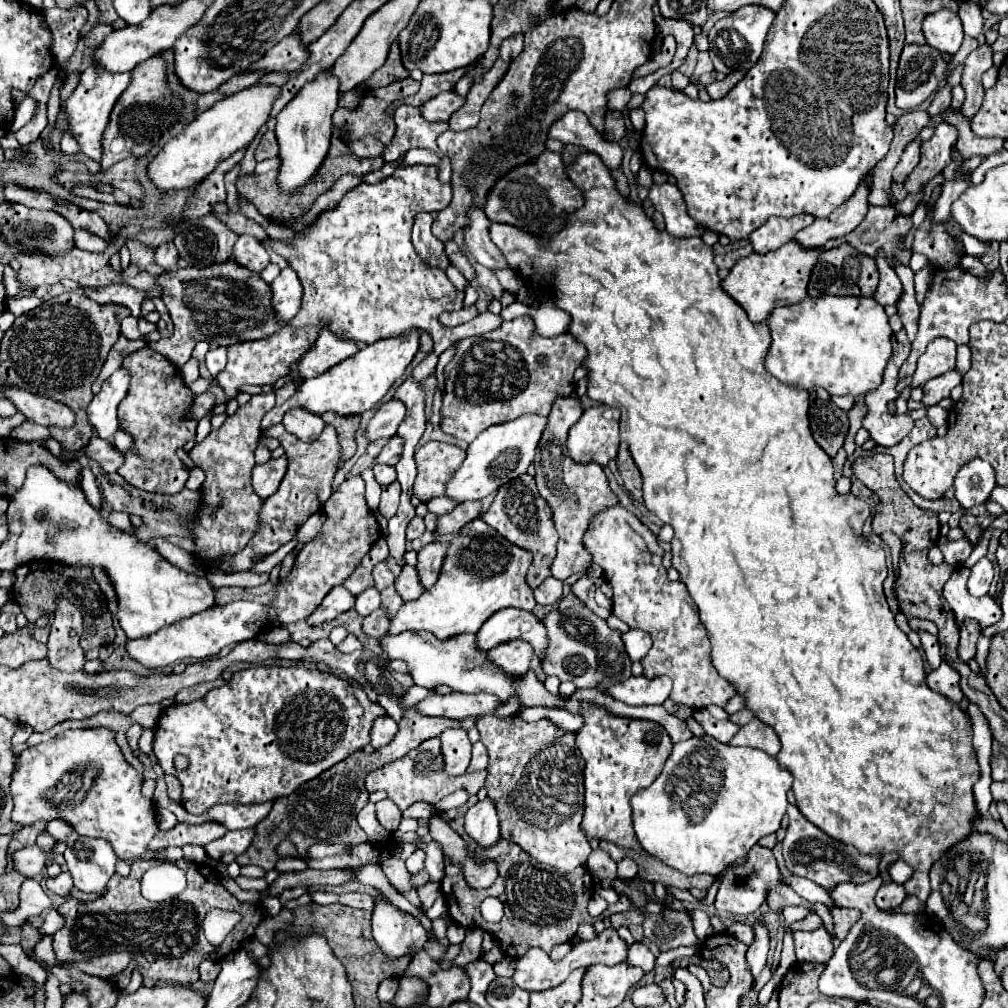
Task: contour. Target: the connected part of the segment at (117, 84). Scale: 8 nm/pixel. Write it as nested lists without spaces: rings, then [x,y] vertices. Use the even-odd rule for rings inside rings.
[[[89,67],[81,73],[79,85],[71,93],[71,97],[67,97],[63,103],[65,121],[67,121],[65,131],[69,131],[77,139],[81,151],[95,161],[101,159],[101,133],[105,131],[105,125],[109,123],[109,113],[113,105],[117,103],[117,97],[125,91],[127,83],[129,83],[129,73],[113,75],[113,73],[101,73],[101,69]]]

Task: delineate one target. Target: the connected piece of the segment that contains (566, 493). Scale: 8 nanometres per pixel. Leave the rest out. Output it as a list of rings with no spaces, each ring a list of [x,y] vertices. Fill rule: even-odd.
[[[559,395],[553,401],[551,413],[547,415],[547,425],[543,429],[541,441],[537,445],[535,455],[535,481],[541,497],[553,511],[553,523],[559,533],[557,541],[557,555],[551,565],[551,573],[555,579],[565,581],[573,573],[581,573],[591,565],[589,553],[581,549],[581,537],[585,535],[585,527],[589,525],[591,517],[609,505],[617,505],[617,495],[609,489],[607,477],[601,467],[595,463],[575,463],[567,451],[567,433],[571,425],[583,415],[583,405],[579,397],[563,397]]]

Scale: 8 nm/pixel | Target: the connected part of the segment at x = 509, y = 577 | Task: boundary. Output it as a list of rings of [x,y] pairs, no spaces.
[[[479,517],[453,535],[437,583],[417,601],[409,601],[399,607],[399,611],[391,617],[387,635],[399,635],[403,631],[429,631],[437,639],[447,641],[455,635],[477,633],[477,629],[481,629],[481,625],[499,609],[513,607],[531,611],[535,607],[533,589],[525,585],[529,565],[531,553],[509,545],[509,541],[505,541]]]

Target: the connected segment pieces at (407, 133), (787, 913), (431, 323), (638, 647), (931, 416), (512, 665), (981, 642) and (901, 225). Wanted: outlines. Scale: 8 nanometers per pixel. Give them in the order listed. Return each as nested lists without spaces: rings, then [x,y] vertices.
[[[401,105],[395,111],[395,137],[389,145],[385,145],[383,149],[383,159],[385,161],[395,161],[399,159],[403,153],[407,153],[407,149],[413,147],[427,147],[433,149],[439,157],[441,157],[441,181],[449,181],[451,179],[451,161],[449,157],[445,157],[445,153],[439,151],[435,139],[449,129],[447,123],[431,123],[425,121],[421,111],[417,107],[409,107],[409,105]]]
[[[785,907],[783,909],[783,917],[785,917],[785,931],[789,931],[789,925],[795,921],[795,919],[801,919],[801,917],[805,917],[807,915],[807,911],[803,909],[803,907]]]
[[[409,165],[397,167],[395,173],[379,183],[361,183],[347,191],[343,199],[333,207],[323,211],[313,225],[303,231],[295,231],[293,243],[285,243],[281,239],[269,239],[269,247],[287,259],[289,267],[297,273],[303,285],[303,299],[299,313],[277,333],[267,339],[257,341],[243,341],[227,347],[227,365],[223,373],[217,375],[219,387],[227,393],[227,397],[235,397],[239,387],[243,385],[263,386],[273,385],[277,379],[289,375],[291,365],[309,349],[319,337],[323,327],[329,327],[335,337],[361,341],[361,343],[375,343],[379,339],[399,337],[409,329],[425,331],[433,339],[433,350],[412,371],[412,377],[420,383],[429,375],[435,373],[439,356],[445,349],[449,349],[455,341],[475,337],[475,321],[471,329],[465,327],[445,329],[439,325],[439,315],[445,311],[457,311],[463,307],[463,293],[455,289],[455,285],[447,279],[445,271],[431,267],[423,261],[411,243],[411,229],[413,221],[419,213],[433,213],[445,209],[453,199],[451,183],[439,181],[439,167],[435,165]]]
[[[629,629],[627,633],[623,633],[623,643],[631,661],[641,661],[651,649],[651,637],[639,629]]]
[[[939,405],[929,407],[929,409],[927,409],[927,419],[931,421],[933,427],[941,427],[941,425],[947,423],[947,411],[945,411],[943,407],[939,407]]]
[[[509,641],[505,645],[497,645],[497,649],[491,649],[487,655],[487,661],[499,667],[507,677],[519,677],[521,673],[527,673],[531,653],[533,653],[533,647],[529,643]]]
[[[980,635],[976,644],[976,661],[980,667],[981,672],[986,670],[986,659],[989,654],[989,645],[991,637]]]
[[[869,203],[869,211],[867,211],[865,219],[857,225],[857,229],[853,229],[853,231],[851,231],[849,235],[845,235],[845,237],[837,237],[837,239],[829,241],[829,245],[825,245],[825,249],[839,247],[841,243],[847,241],[853,249],[857,249],[859,253],[863,253],[863,255],[867,255],[867,257],[877,257],[877,255],[883,251],[885,257],[887,257],[887,263],[889,263],[891,267],[893,267],[895,261],[901,263],[901,265],[909,265],[909,259],[911,259],[913,251],[905,249],[905,247],[903,247],[903,241],[905,241],[905,237],[907,237],[907,233],[909,233],[911,227],[913,227],[913,221],[911,221],[911,217],[907,217],[907,215],[897,213],[897,215],[891,219],[891,205],[877,207],[877,205],[871,205],[871,203]]]

